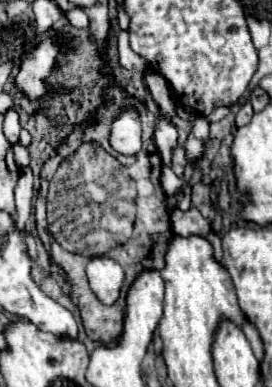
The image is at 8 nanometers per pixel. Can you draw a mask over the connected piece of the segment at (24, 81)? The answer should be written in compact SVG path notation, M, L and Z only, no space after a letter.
M44 39L34 51L22 55L22 67L16 77L16 85L30 99L40 99L48 91L46 79L56 67L56 51L60 45L56 39Z

